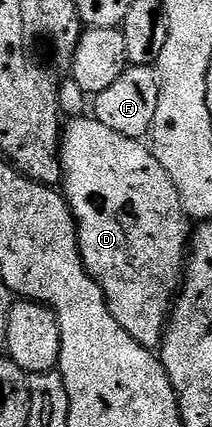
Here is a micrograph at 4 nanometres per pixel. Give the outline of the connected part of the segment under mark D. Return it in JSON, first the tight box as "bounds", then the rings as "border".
{"bounds":[60,116,190,351],"border":[[[95,116],[71,119],[63,127],[60,136],[60,169],[62,171],[62,193],[69,209],[72,210],[72,217],[75,219],[76,240],[80,250],[80,259],[86,272],[95,280],[98,288],[102,288],[114,320],[118,320],[118,324],[122,324],[122,328],[126,328],[126,332],[130,332],[130,336],[134,340],[138,340],[140,346],[155,351],[159,347],[160,341],[164,339],[164,328],[168,324],[170,311],[174,306],[174,295],[182,282],[182,271],[186,266],[186,251],[190,241],[189,219],[186,217],[185,208],[180,203],[180,197],[170,176],[164,171],[162,164],[158,164],[151,149],[143,141],[122,136],[118,132],[114,132],[114,128],[106,128],[106,124],[102,124]]]}

